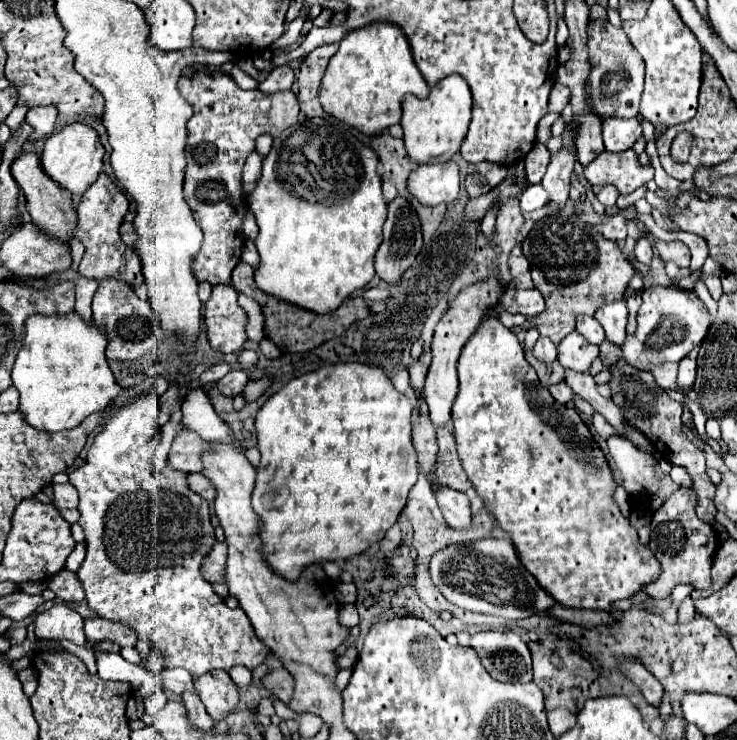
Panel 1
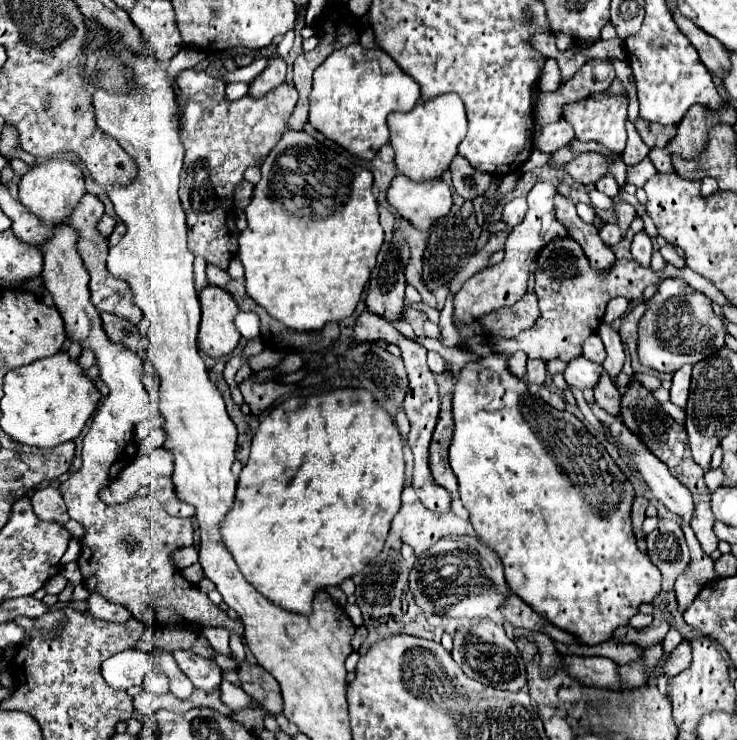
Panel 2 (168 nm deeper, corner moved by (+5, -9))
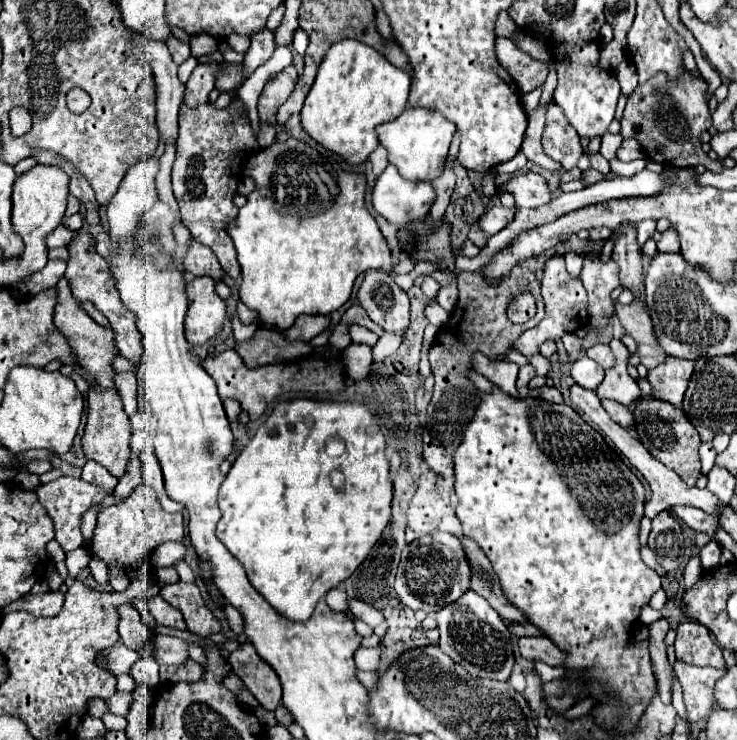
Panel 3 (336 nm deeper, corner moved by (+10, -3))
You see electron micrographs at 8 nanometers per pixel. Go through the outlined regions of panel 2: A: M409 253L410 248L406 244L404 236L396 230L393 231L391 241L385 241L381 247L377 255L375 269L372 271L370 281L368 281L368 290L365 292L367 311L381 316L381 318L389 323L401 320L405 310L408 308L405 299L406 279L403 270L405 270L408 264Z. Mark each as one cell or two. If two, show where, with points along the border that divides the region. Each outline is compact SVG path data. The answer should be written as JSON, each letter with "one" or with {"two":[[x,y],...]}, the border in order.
{"A":"one"}

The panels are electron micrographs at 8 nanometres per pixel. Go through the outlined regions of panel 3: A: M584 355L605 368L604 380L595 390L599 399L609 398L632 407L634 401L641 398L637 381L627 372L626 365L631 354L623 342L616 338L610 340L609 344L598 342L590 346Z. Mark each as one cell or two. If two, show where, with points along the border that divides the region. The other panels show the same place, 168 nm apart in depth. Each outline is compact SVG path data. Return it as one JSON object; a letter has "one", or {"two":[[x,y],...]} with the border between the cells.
{"A":{"two":[[609,344],[614,361],[605,369]]}}

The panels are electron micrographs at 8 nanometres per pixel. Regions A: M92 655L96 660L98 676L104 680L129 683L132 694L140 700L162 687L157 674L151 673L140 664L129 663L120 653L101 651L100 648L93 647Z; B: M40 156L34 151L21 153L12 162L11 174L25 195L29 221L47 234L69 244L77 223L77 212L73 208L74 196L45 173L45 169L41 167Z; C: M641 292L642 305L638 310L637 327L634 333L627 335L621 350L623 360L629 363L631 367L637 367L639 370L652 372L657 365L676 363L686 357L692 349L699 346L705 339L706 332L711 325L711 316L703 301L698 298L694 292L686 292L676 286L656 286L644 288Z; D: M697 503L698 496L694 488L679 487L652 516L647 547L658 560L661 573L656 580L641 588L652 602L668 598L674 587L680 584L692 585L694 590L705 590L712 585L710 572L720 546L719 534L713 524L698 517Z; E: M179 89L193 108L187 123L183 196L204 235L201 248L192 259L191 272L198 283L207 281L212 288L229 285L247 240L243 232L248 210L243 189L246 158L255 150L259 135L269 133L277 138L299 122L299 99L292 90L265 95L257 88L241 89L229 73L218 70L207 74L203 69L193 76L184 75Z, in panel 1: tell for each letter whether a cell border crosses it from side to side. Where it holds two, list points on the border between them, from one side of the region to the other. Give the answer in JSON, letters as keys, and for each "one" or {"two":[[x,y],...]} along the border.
{"A":"one","B":"one","C":"one","D":"one","E":"one"}

